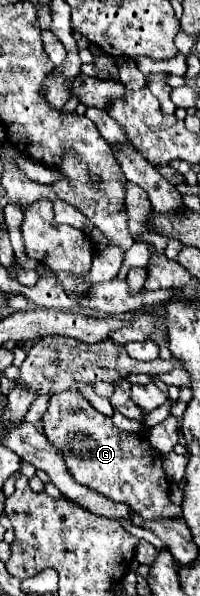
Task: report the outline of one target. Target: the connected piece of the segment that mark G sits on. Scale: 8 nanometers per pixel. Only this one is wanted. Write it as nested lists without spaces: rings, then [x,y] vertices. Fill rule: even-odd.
[[[76,389],[52,395],[42,423],[44,435],[62,451],[68,471],[78,483],[130,505],[150,521],[158,517],[182,517],[180,505],[174,505],[168,495],[170,485],[162,469],[162,455],[152,449],[148,439],[120,431],[110,417],[98,413]]]

